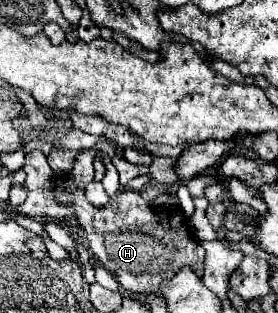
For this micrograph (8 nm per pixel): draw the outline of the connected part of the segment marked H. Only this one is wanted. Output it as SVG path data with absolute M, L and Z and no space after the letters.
M98 143L90 149L82 150L77 156L77 162L67 178L67 190L72 194L73 200L66 204L53 202L53 190L49 190L51 178L48 177L48 167L50 166L45 154L41 150L27 152L23 170L27 172L25 186L29 194L23 206L19 206L17 210L31 218L39 218L39 216L47 216L55 220L67 217L77 218L81 228L85 230L91 252L129 292L135 292L135 294L155 292L157 286L163 280L167 280L167 272L177 272L181 266L191 266L193 272L201 276L205 250L195 238L191 238L193 234L189 232L191 230L189 218L179 208L155 210L143 200L141 192L135 192L129 188L125 188L123 192L119 190L117 196L111 200L111 204L107 204L105 208L93 208L93 204L87 200L85 189L94 179L93 158L96 151L102 150L104 144Z

